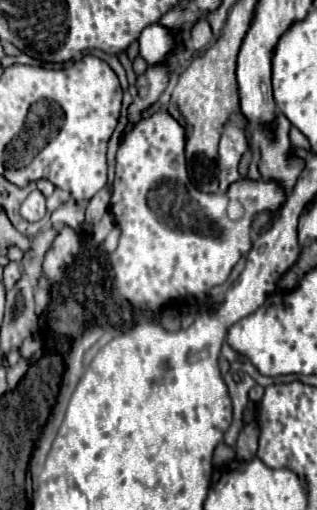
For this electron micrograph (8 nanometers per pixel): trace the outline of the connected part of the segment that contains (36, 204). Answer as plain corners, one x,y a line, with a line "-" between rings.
33,190
21,204
21,216
27,222
37,222
45,216
45,196
39,190

